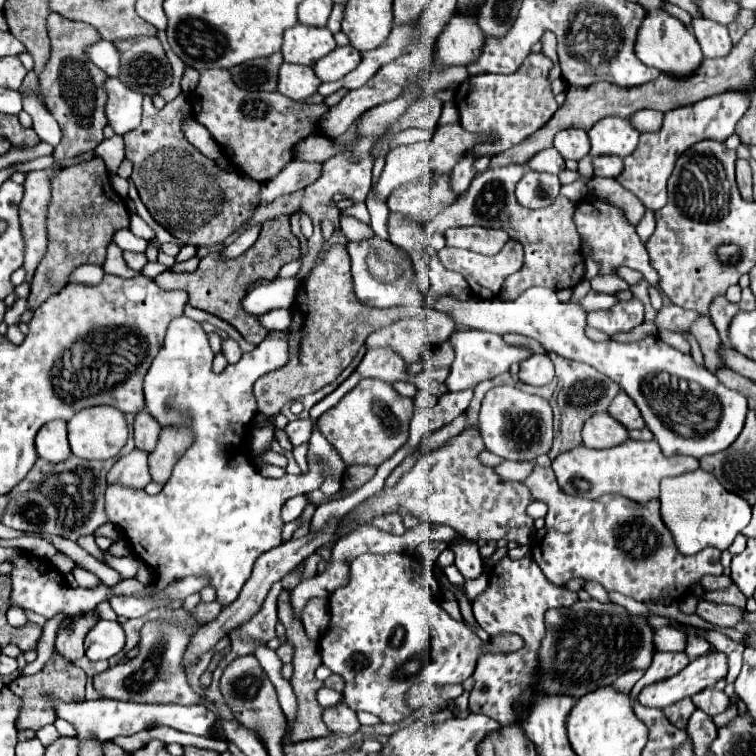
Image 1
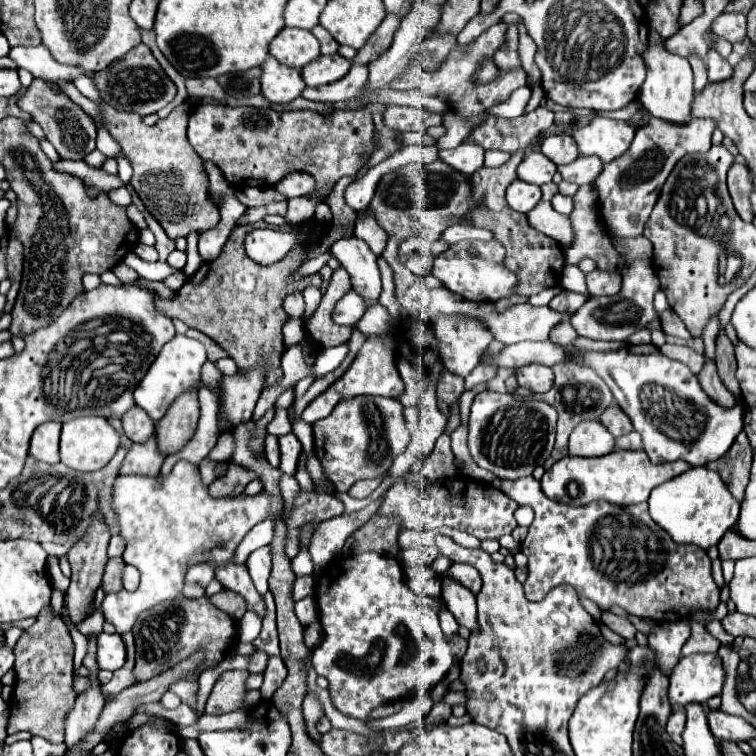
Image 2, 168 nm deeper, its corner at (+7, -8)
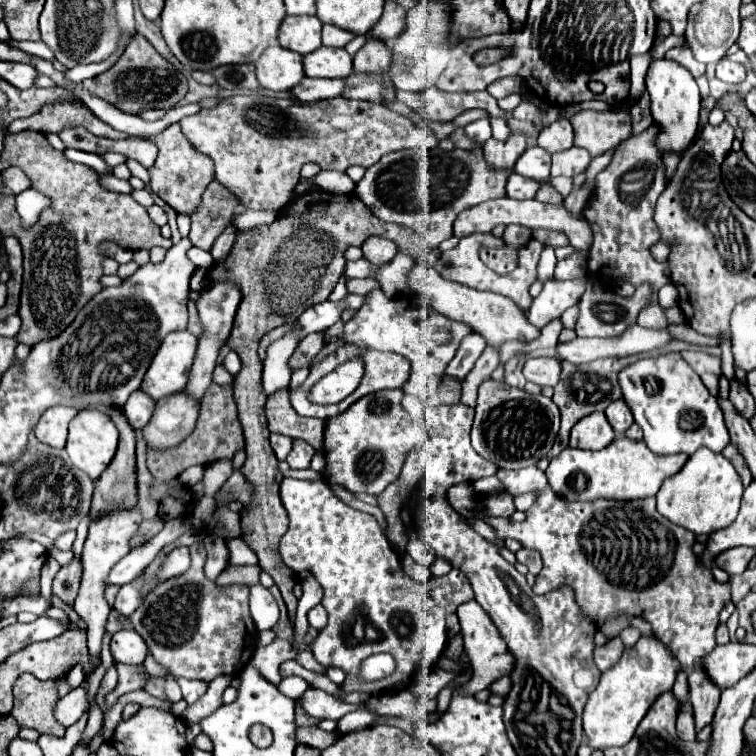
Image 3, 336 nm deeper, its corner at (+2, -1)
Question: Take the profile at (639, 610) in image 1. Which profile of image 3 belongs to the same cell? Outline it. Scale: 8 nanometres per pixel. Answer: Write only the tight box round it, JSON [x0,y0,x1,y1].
[582,636,680,750]

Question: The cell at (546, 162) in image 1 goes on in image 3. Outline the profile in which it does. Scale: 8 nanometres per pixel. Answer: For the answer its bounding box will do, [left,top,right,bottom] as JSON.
[514,146,550,180]

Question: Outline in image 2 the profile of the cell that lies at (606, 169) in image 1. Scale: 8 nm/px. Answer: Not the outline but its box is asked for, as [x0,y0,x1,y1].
[559,157,603,185]

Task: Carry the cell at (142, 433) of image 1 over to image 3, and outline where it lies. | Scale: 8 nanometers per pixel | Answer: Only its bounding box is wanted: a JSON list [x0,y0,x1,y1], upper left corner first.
[124,390,154,430]

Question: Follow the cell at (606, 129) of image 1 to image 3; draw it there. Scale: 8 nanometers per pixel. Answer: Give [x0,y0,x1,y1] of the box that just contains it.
[572,110,632,158]

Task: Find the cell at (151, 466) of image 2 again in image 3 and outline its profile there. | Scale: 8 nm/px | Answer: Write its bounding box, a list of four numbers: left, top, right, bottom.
[142,392,200,448]

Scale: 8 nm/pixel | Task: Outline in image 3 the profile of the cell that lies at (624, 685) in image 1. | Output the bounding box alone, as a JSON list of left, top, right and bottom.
[594,638,624,672]

